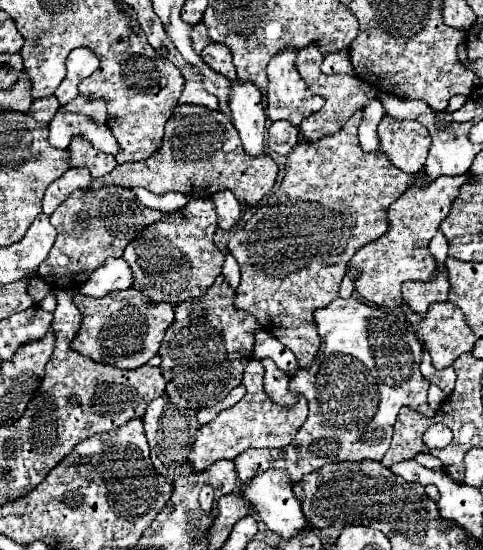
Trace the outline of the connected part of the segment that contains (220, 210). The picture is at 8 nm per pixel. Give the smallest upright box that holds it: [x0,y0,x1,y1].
[211,190,241,230]

